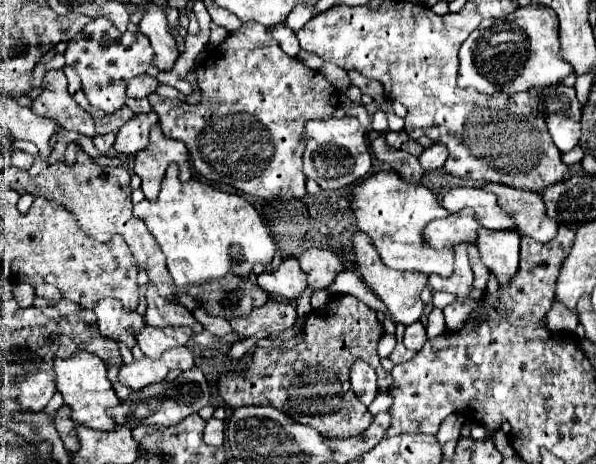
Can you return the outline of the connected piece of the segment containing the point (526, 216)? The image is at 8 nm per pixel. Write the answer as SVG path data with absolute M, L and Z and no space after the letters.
M485 184L483 190L493 192L497 196L499 206L513 216L517 224L517 232L521 236L533 238L537 242L549 242L557 234L557 224L545 214L545 204L541 194L537 192L523 192L503 184Z

